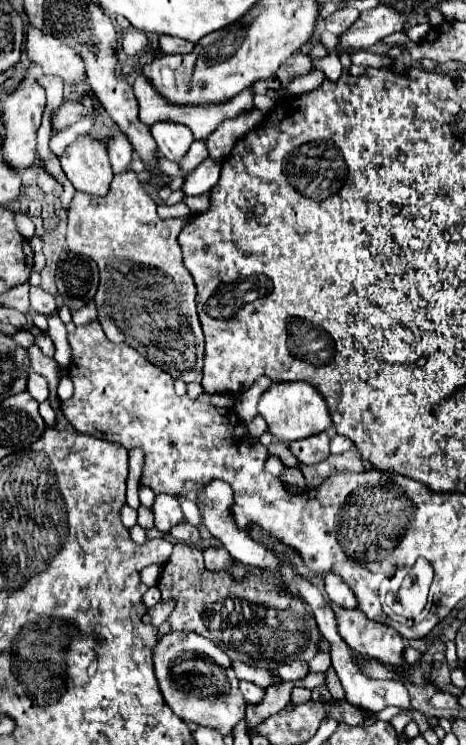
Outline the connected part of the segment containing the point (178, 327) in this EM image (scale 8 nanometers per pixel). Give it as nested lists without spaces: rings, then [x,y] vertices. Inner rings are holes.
[[[127,169],[113,177],[105,197],[91,197],[87,193],[75,191],[69,205],[67,245],[71,251],[89,255],[99,265],[101,283],[95,295],[95,305],[107,339],[113,343],[127,343],[129,347],[137,349],[149,363],[161,367],[175,379],[199,383],[203,375],[203,329],[197,317],[197,289],[191,281],[191,273],[187,273],[183,265],[183,255],[177,241],[181,227],[181,221],[163,221],[157,215],[157,205],[153,205],[153,199],[143,191],[137,173]]]

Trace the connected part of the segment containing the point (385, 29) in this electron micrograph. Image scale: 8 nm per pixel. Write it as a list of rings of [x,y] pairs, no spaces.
[[[379,5],[373,11],[365,11],[361,13],[361,17],[355,21],[355,25],[351,25],[351,29],[347,29],[347,33],[339,35],[339,43],[337,49],[341,51],[349,51],[349,49],[367,49],[371,45],[375,45],[379,39],[403,31],[407,23],[407,15],[397,13],[395,9],[387,7],[387,5]]]

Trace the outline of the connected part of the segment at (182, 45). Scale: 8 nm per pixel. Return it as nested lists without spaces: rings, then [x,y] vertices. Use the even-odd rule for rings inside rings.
[[[161,35],[159,37],[161,53],[169,53],[169,55],[173,55],[173,53],[191,53],[193,47],[195,47],[193,43],[183,41],[179,37],[171,37],[171,35]]]

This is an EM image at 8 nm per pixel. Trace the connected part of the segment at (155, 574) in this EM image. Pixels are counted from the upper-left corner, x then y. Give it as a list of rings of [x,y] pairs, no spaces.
[[[151,565],[151,567],[145,567],[141,571],[141,581],[147,585],[147,587],[155,587],[157,585],[157,579],[159,579],[159,565]]]

